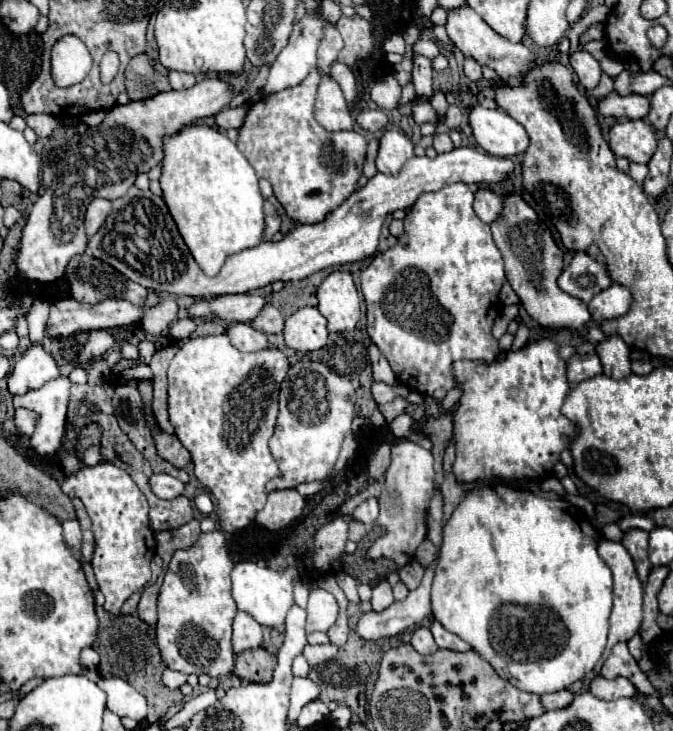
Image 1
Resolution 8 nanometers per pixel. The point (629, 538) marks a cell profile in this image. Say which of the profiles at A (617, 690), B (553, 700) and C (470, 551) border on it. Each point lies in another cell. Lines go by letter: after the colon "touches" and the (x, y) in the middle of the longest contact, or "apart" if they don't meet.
A: apart
B: apart
C: apart

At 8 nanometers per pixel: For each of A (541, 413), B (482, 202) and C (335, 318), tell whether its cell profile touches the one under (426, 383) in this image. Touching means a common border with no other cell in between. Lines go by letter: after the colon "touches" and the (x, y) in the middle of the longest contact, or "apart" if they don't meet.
A: touches (469, 359)
B: touches (475, 211)
C: touches (361, 300)

